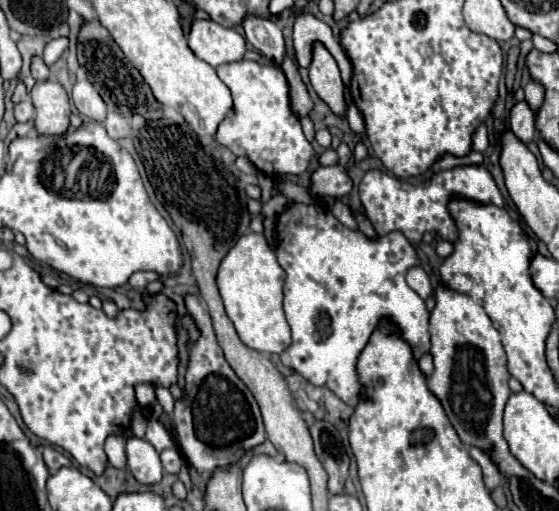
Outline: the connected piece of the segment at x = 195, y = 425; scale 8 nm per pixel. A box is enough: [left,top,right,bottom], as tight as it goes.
[172,294,266,476]

